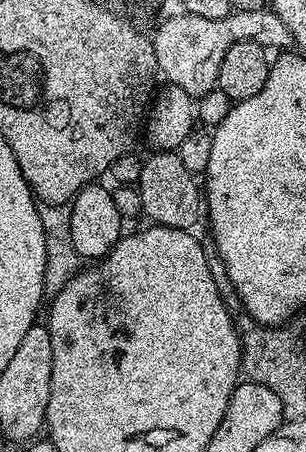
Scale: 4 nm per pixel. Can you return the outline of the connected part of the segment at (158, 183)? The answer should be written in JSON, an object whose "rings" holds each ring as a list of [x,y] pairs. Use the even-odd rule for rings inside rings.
{"rings":[[[156,151],[143,160],[143,169],[137,185],[137,204],[150,223],[165,228],[194,229],[201,220],[201,184],[195,181],[178,151]]]}

